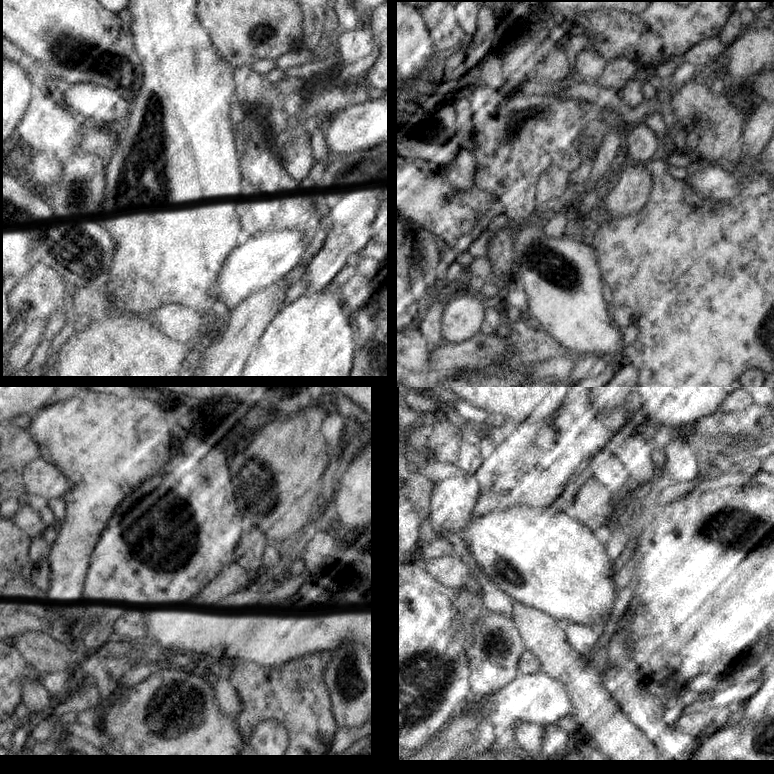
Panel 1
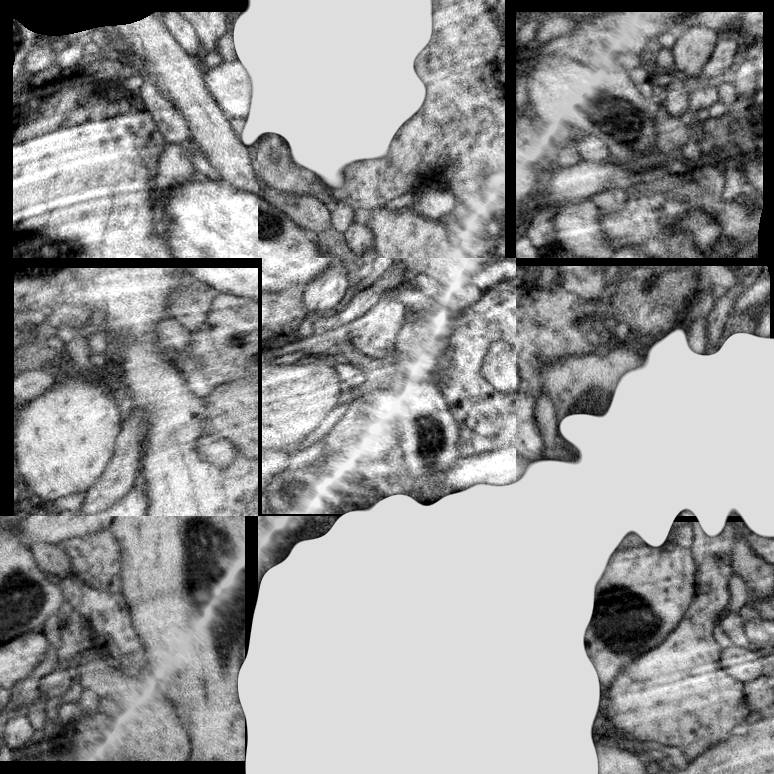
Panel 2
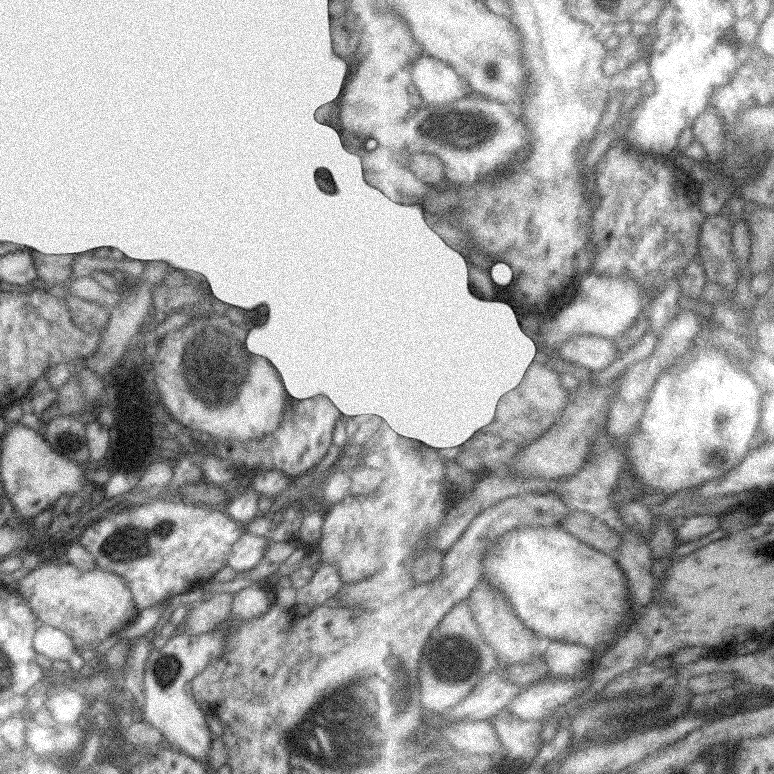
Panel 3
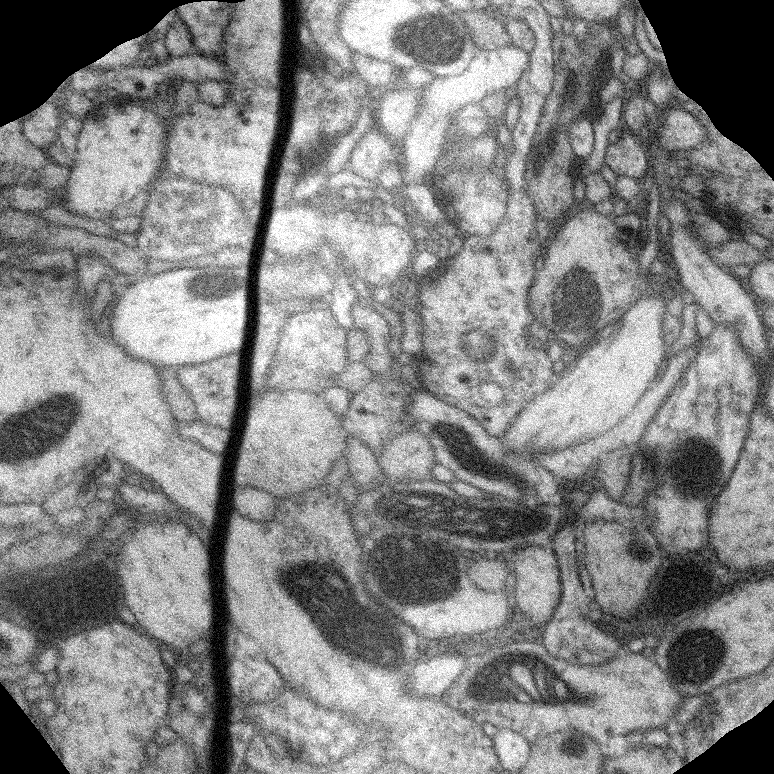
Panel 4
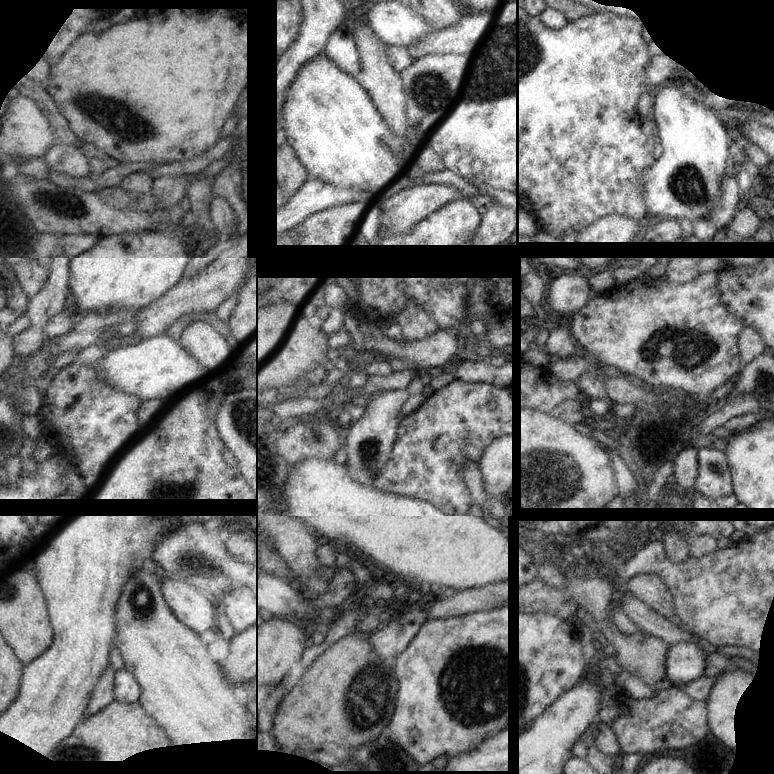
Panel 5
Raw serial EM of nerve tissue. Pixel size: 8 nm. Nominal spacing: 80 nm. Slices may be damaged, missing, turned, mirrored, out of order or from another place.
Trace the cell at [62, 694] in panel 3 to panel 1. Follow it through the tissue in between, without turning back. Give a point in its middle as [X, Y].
[463, 319]

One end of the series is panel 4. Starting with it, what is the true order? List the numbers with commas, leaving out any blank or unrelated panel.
4, 2, 1, 5, 3

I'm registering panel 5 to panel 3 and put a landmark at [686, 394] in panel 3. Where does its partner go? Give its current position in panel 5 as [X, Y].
[141, 274]

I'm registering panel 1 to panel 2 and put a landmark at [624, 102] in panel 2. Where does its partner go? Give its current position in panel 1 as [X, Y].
[530, 268]

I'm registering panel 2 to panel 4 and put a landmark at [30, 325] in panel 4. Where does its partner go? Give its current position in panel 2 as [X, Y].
[116, 152]

